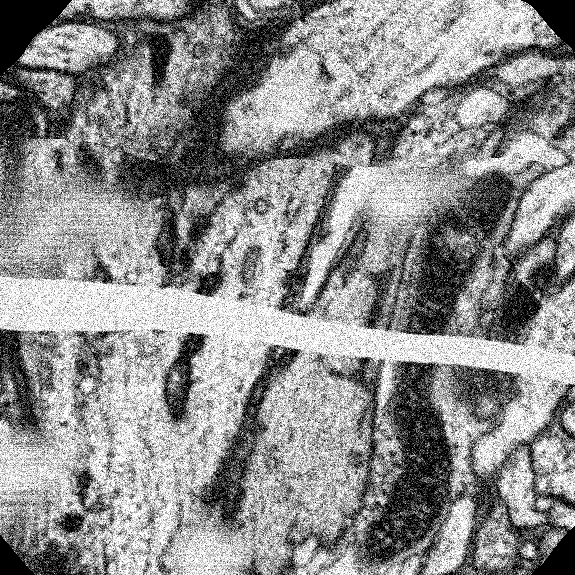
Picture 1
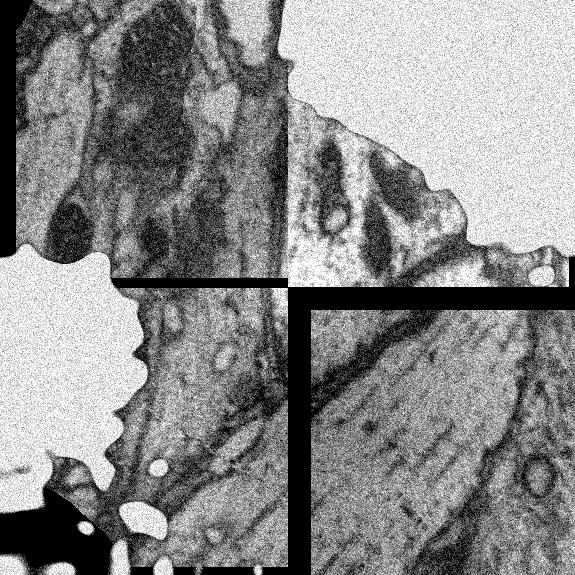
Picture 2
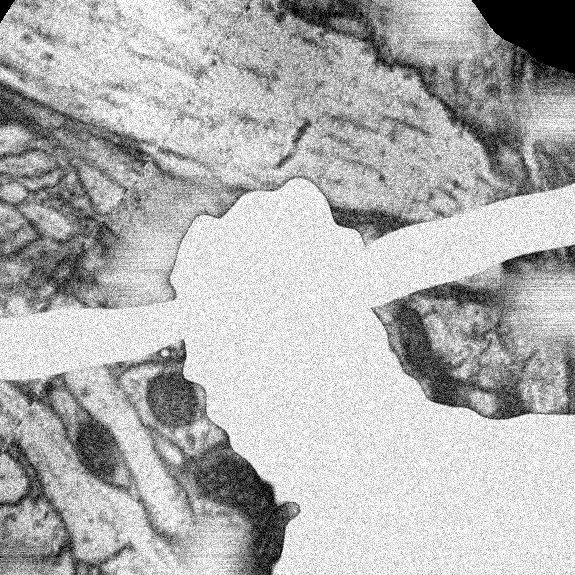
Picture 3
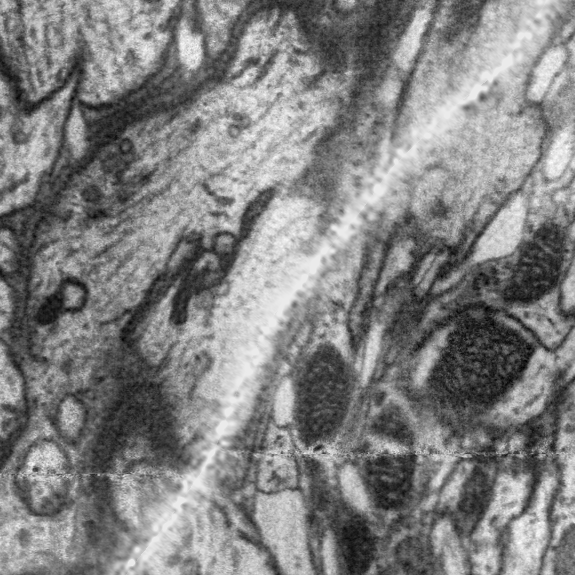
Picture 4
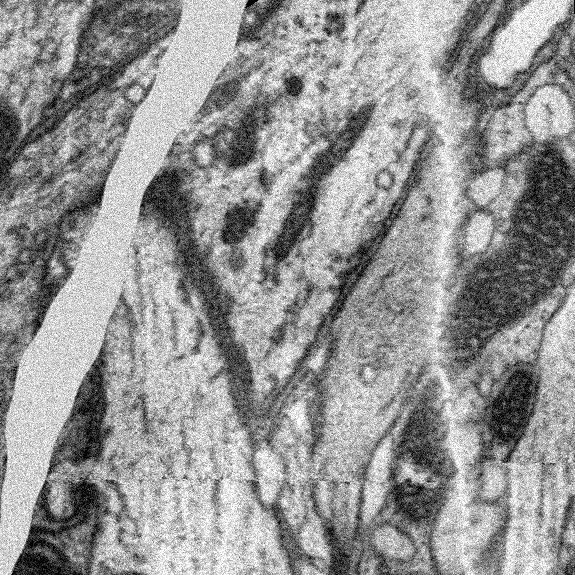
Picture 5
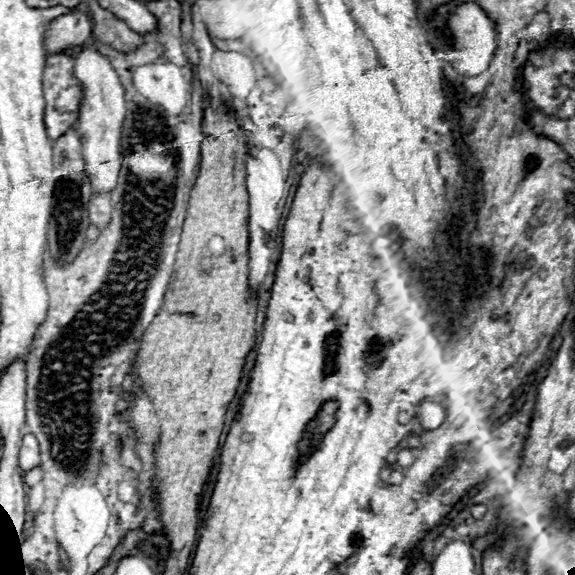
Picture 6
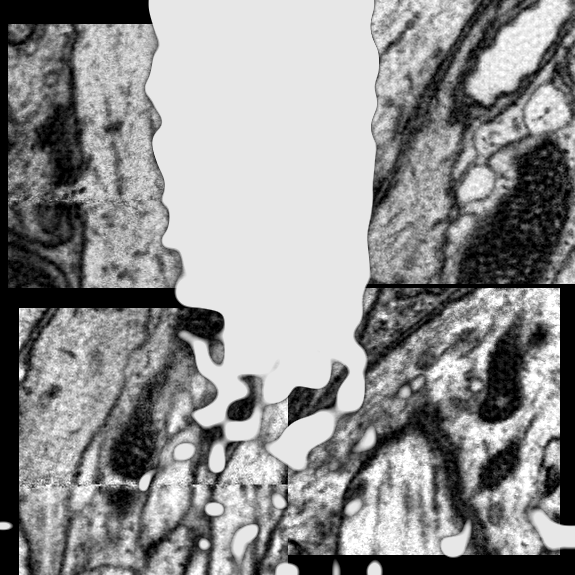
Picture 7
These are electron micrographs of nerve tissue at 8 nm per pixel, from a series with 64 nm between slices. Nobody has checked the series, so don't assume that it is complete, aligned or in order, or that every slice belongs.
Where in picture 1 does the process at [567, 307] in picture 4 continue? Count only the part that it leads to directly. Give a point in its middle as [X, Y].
[449, 553]

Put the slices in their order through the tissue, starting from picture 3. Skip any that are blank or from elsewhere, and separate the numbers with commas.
3, 2, 7, 5, 6, 1, 4

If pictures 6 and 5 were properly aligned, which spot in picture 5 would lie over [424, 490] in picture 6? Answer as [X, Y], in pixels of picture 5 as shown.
[232, 89]

